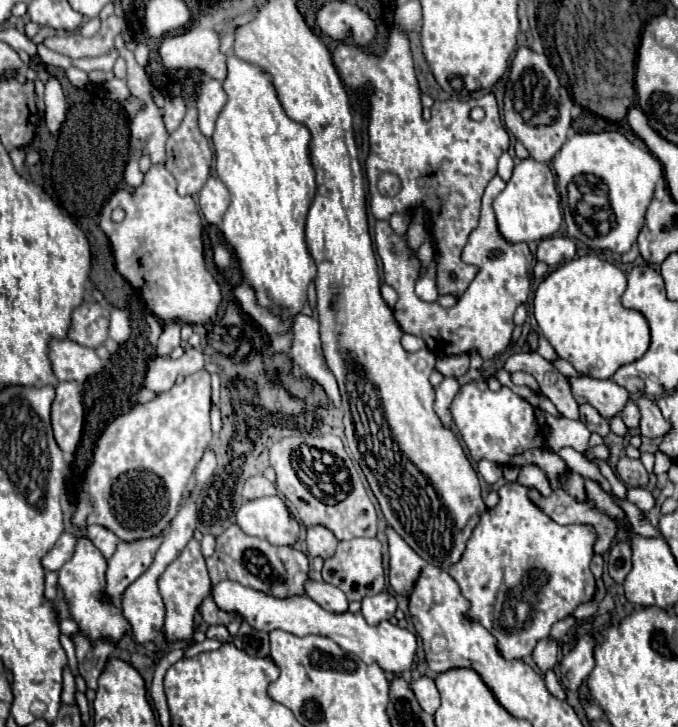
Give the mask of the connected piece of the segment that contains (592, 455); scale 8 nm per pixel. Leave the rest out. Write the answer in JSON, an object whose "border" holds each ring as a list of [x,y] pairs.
{"border":[[[602,444],[602,446],[590,446],[584,456],[586,456],[588,460],[592,460],[592,462],[594,462],[594,460],[604,460],[604,462],[606,462],[606,460],[610,458],[610,448],[604,446],[604,444]]]}

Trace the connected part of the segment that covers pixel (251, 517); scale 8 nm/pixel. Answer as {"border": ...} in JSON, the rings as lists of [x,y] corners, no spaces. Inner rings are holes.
{"border":[[[280,496],[244,502],[236,512],[236,522],[248,536],[264,538],[274,546],[294,546],[300,538],[300,524]]]}

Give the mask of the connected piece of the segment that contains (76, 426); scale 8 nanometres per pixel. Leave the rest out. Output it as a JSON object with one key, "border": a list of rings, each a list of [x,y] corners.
{"border":[[[60,382],[52,402],[52,430],[67,464],[73,461],[76,446],[81,441],[84,426],[82,392],[82,385],[76,382]]]}

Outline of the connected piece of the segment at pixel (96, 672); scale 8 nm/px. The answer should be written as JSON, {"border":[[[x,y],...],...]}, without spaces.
{"border":[[[76,634],[76,636],[72,636],[72,640],[76,644],[80,676],[86,680],[88,688],[96,690],[98,688],[98,676],[102,674],[106,660],[108,660],[110,652],[114,650],[114,646],[110,642],[104,642],[104,640],[92,644],[84,634]]]}

